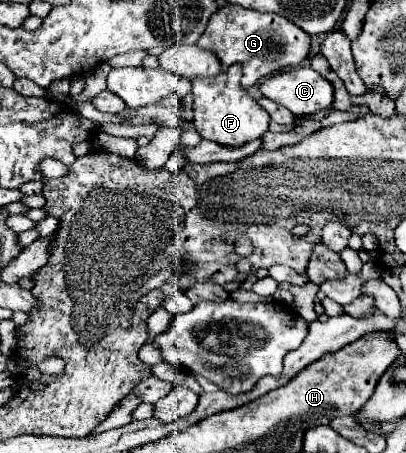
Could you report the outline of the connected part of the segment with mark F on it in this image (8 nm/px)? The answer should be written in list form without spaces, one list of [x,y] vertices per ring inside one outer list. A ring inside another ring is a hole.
[[[231,66],[227,72],[215,76],[215,80],[193,80],[193,126],[203,140],[217,142],[227,148],[239,148],[251,140],[263,138],[269,128],[269,116],[259,108],[257,100],[241,88],[241,72]]]

